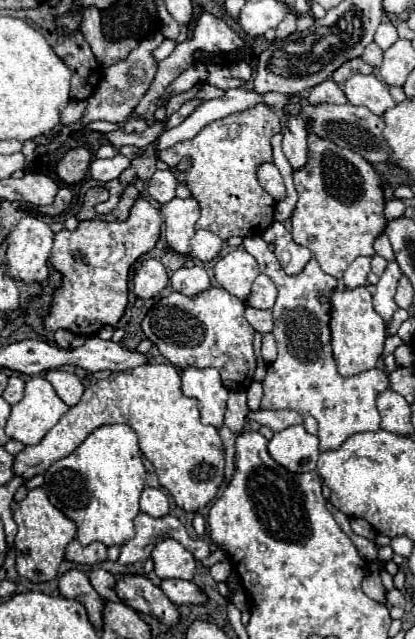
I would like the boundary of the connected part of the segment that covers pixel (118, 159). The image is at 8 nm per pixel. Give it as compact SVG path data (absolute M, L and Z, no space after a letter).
M114 155L112 159L100 159L100 161L92 161L90 165L90 175L92 179L100 181L100 179L116 179L126 167L130 167L130 159L124 155Z

